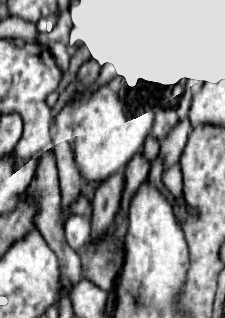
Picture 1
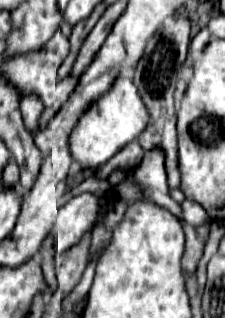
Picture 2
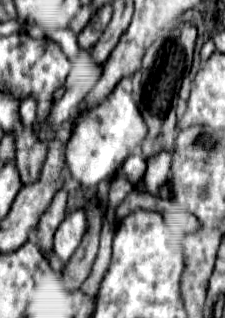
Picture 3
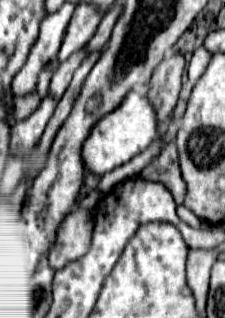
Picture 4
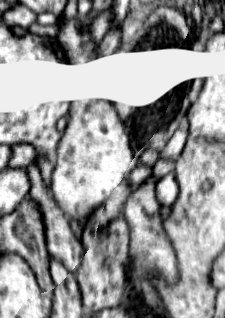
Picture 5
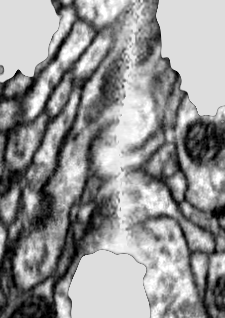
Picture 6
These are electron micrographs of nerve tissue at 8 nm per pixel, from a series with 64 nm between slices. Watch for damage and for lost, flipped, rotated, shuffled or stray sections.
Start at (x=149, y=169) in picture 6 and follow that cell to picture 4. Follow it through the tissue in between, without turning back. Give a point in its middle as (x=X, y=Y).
(x=165, y=168)

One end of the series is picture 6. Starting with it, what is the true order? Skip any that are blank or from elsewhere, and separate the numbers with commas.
6, 4, 2, 3, 1, 5

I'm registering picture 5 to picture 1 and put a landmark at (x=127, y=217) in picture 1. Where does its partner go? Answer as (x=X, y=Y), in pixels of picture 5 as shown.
(x=124, y=230)

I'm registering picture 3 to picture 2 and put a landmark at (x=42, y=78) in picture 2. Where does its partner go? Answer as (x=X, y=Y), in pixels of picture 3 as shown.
(x=40, y=63)

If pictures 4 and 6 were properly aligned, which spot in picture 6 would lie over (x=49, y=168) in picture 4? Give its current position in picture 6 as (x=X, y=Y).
(x=50, y=174)

